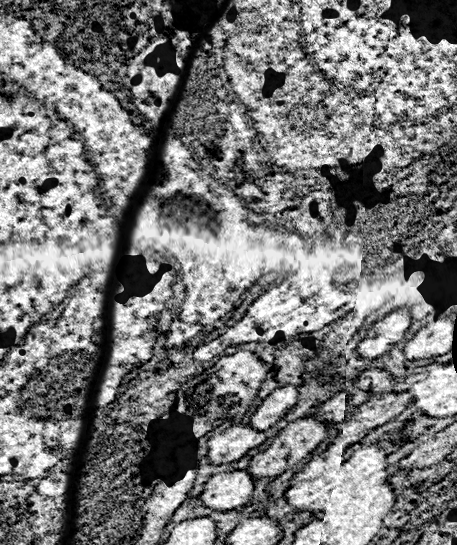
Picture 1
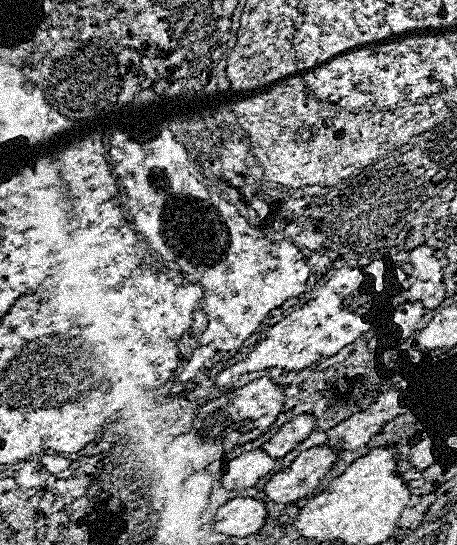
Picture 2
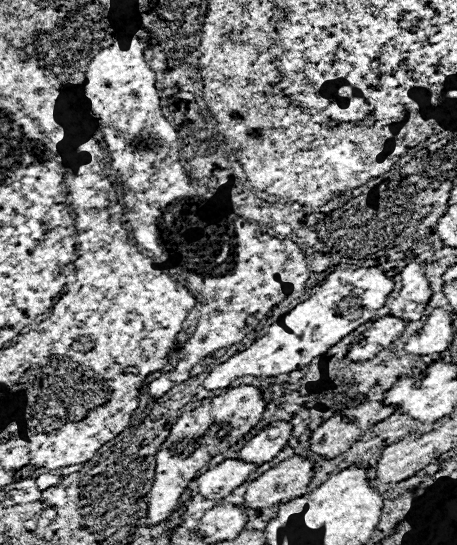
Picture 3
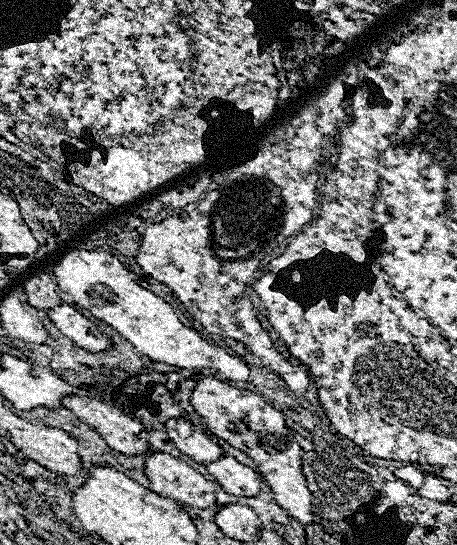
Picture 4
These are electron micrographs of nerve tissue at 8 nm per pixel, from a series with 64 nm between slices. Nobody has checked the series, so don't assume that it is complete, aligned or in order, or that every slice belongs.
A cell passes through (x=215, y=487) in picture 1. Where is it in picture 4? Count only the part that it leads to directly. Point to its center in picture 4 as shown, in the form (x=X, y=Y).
(x=239, y=522)

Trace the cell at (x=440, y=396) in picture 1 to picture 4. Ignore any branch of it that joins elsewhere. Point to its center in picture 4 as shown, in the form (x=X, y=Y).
(x=26, y=385)

